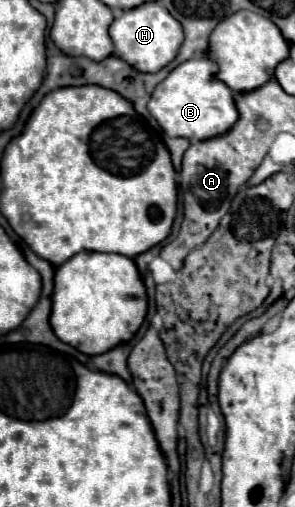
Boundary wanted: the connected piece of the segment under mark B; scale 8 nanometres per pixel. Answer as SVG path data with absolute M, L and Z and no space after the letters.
M193 57L177 65L155 87L147 107L169 137L187 137L203 141L227 133L237 123L239 111L233 101L233 91L223 81L219 81L217 71L217 63L209 57Z

